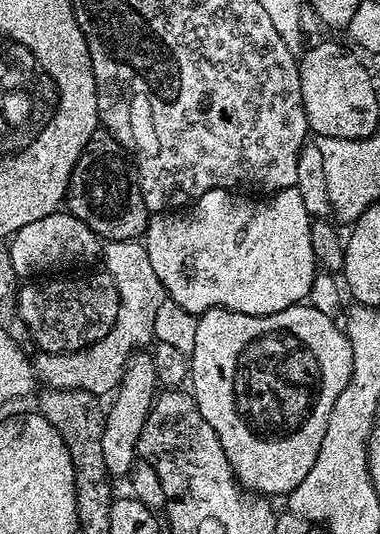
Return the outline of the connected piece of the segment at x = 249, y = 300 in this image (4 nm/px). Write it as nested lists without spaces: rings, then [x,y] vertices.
[[[295,188],[272,193],[261,199],[254,195],[243,195],[238,191],[213,189],[197,197],[193,203],[185,206],[181,211],[153,214],[146,223],[144,244],[148,251],[148,259],[152,262],[152,271],[156,271],[156,279],[160,279],[160,283],[166,289],[167,298],[180,303],[180,307],[184,307],[184,311],[201,315],[208,312],[209,309],[231,309],[244,315],[263,317],[264,315],[272,315],[276,311],[284,311],[290,305],[302,305],[309,298],[316,272],[316,262],[312,251],[312,235],[310,234],[311,220],[309,211],[304,207],[304,199],[300,199],[300,191]]]

